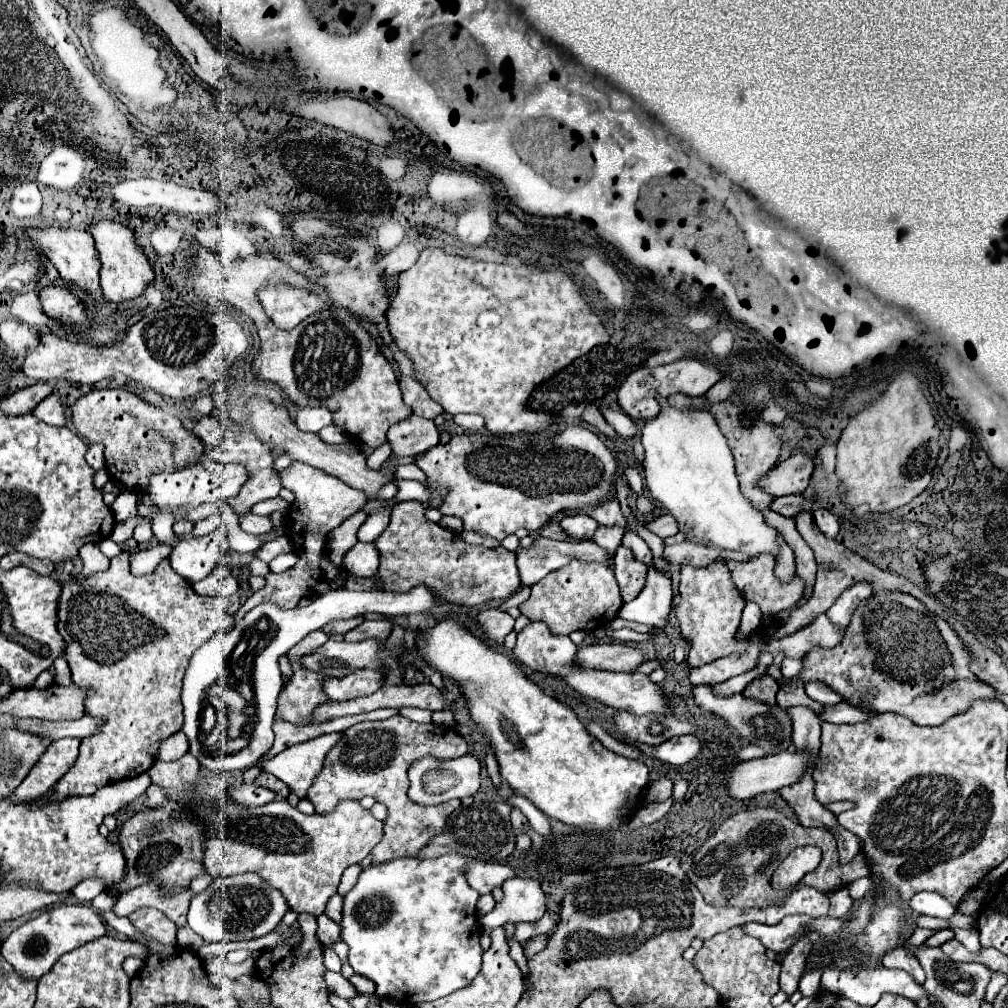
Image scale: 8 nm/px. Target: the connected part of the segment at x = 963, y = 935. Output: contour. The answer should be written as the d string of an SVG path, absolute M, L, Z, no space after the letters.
M954 929L955 938L960 941L969 951L973 953L981 949L979 934L975 929Z

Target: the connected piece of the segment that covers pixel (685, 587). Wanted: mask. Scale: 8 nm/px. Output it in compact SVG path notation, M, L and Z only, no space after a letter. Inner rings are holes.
M712 561L706 567L692 567L684 563L680 567L680 603L674 607L680 633L690 641L688 665L702 667L730 653L742 653L750 639L736 641L736 631L742 615L742 597L730 581L730 573L724 561Z

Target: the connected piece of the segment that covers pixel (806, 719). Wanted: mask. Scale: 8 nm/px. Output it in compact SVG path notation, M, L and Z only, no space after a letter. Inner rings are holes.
M788 707L792 719L792 741L798 751L810 749L818 751L820 747L820 719L810 707Z

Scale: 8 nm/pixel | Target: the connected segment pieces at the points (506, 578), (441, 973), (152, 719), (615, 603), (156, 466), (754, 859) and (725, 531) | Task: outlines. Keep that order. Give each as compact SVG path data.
M416 501L396 505L390 525L374 541L380 553L378 587L382 591L404 593L418 585L426 585L442 603L466 607L506 599L518 591L520 571L516 567L516 553L506 551L504 547L488 549L484 545L470 545L456 531L428 521L424 511L426 507Z
M450 851L442 857L436 859L420 859L420 857L404 857L404 859L394 859L382 865L370 865L366 867L356 885L344 895L344 909L342 909L342 921L340 921L340 929L342 929L342 941L348 945L348 963L354 969L356 975L362 975L370 981L374 981L376 985L376 993L378 997L386 997L390 1001L402 1003L402 1005L418 1005L418 1003L426 1003L426 1001L436 1001L440 997L446 997L458 989L464 989L472 983L472 979L478 975L480 971L480 963L482 963L482 947L480 947L480 923L478 923L478 915L476 915L476 901L478 901L478 893L468 885L466 881L466 865L472 863L476 859L472 859L470 855L458 853L458 851Z
M128 551L114 557L106 571L92 573L86 579L72 577L68 583L62 583L56 629L66 643L64 657L72 671L74 685L92 689L86 699L86 713L98 717L102 725L98 733L82 739L76 765L54 787L56 799L64 799L64 795L94 795L98 789L136 777L154 765L160 743L182 729L182 679L194 651L212 633L214 607L216 601L198 595L192 585L170 567L168 559L162 561L154 573L134 577L128 569Z
M572 559L566 567L548 573L544 579L532 585L532 593L520 605L520 611L530 621L548 623L552 633L570 635L572 631L592 631L606 627L618 615L620 607L622 597L614 579L614 571L598 561Z
M118 389L90 391L72 405L72 423L88 443L100 443L106 447L104 457L110 479L120 483L120 487L126 487L128 491L142 489L148 483L148 475L152 473L170 473L176 467L184 467L196 461L204 451L204 445L196 441L192 431L188 431L178 417L142 401L138 395L130 391L118 391Z
M766 807L740 811L734 817L726 819L720 829L694 855L694 865L688 871L688 877L708 903L730 903L734 907L764 907L764 903L770 903L772 899L784 899L784 895L788 895L788 891L772 891L768 879L776 869L776 863L784 859L788 849L796 849L800 845L816 845L822 849L822 861L818 869L814 869L810 877L802 879L804 885L828 893L850 885L858 877L870 875L870 867L862 851L856 853L850 863L840 863L836 837L832 835L832 831L802 827L780 811Z
M656 395L662 411L652 417L644 419L642 423L642 445L644 445L644 477L646 487L652 493L656 501L660 501L680 523L680 531L686 533L686 539L724 547L724 549L736 549L750 557L760 553L772 553L778 555L778 543L776 543L776 529L768 527L764 517L740 495L738 491L738 479L734 471L734 455L726 443L726 437L718 429L718 423L714 415L708 409L674 409L668 399Z

